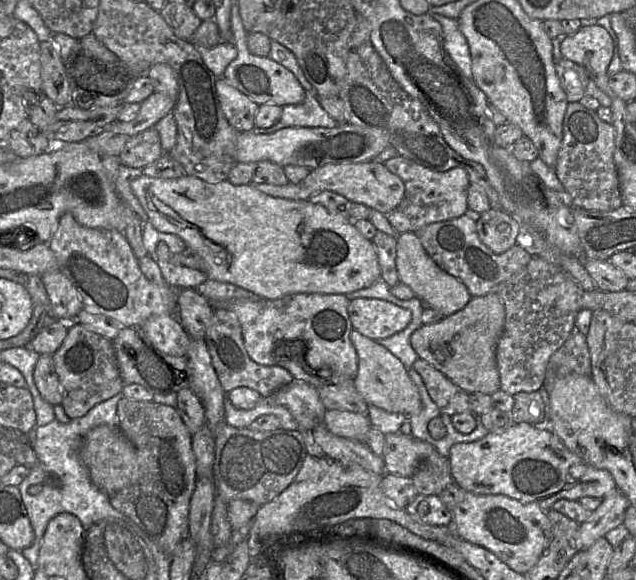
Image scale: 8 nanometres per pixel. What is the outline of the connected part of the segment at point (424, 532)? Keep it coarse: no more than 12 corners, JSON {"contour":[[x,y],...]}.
{"contour":[[307,454],[294,481],[248,523],[256,539],[387,519],[452,547],[383,494],[381,475]]}

